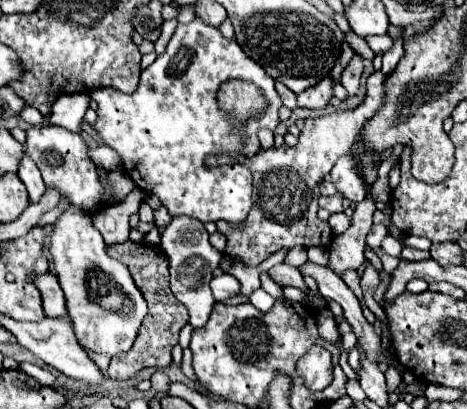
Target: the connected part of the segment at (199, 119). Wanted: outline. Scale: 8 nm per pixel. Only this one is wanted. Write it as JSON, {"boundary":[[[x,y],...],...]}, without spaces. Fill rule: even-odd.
{"boundary":[[[195,18],[189,24],[179,24],[175,28],[165,52],[159,54],[157,60],[141,72],[139,88],[133,94],[123,94],[115,88],[97,88],[91,92],[91,98],[97,102],[97,120],[93,124],[93,130],[99,134],[103,144],[107,144],[109,148],[113,148],[119,154],[121,162],[127,162],[127,174],[131,176],[135,186],[141,188],[143,192],[153,192],[163,202],[163,206],[167,208],[167,212],[173,218],[185,214],[185,216],[201,220],[203,224],[217,222],[217,220],[227,220],[227,222],[239,224],[247,218],[247,214],[253,206],[253,200],[251,200],[251,194],[253,194],[251,180],[253,178],[251,178],[251,172],[247,170],[247,166],[231,164],[231,166],[209,168],[205,164],[205,156],[215,154],[215,150],[217,152],[239,150],[247,158],[255,156],[257,150],[261,150],[257,130],[261,130],[261,128],[275,130],[277,128],[281,98],[275,92],[273,78],[267,76],[265,70],[257,62],[253,62],[241,50],[241,46],[237,46],[235,40],[223,38],[223,34],[217,28],[203,24],[199,18]],[[239,76],[249,76],[249,82],[257,84],[261,88],[261,92],[269,98],[269,110],[265,110],[265,114],[261,118],[257,118],[255,134],[249,136],[247,140],[243,140],[243,136],[237,128],[233,130],[233,126],[229,124],[225,114],[217,110],[217,102],[215,102],[221,82],[227,82],[231,78],[239,78]]]}

